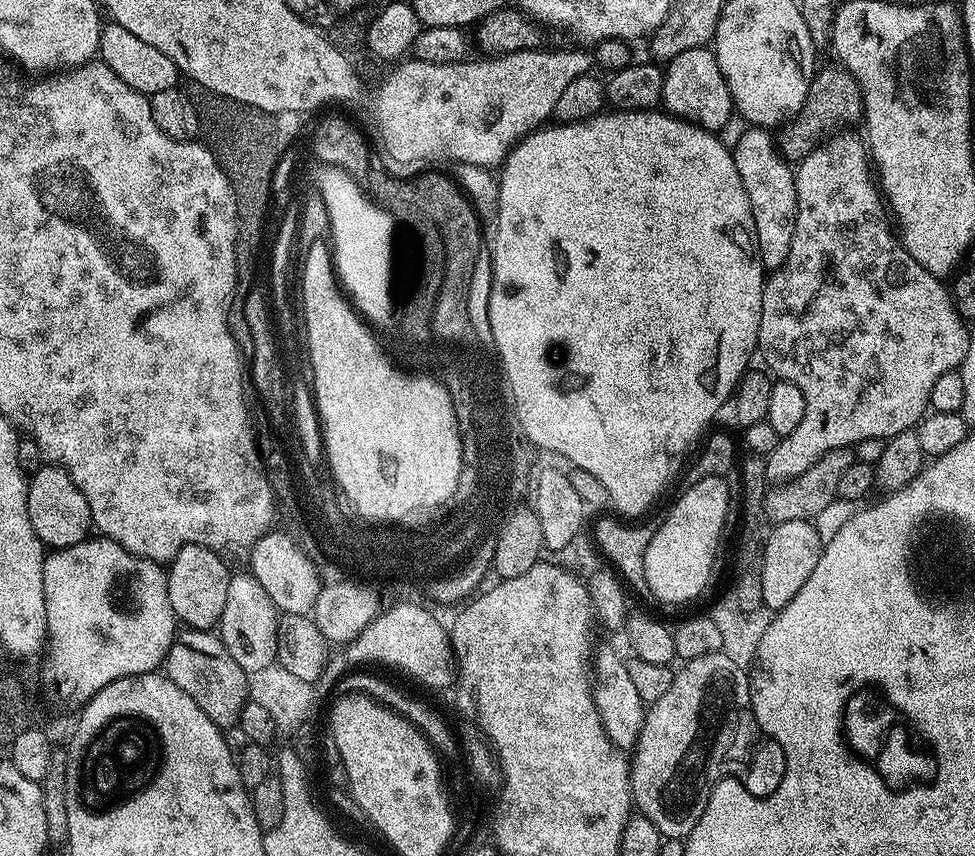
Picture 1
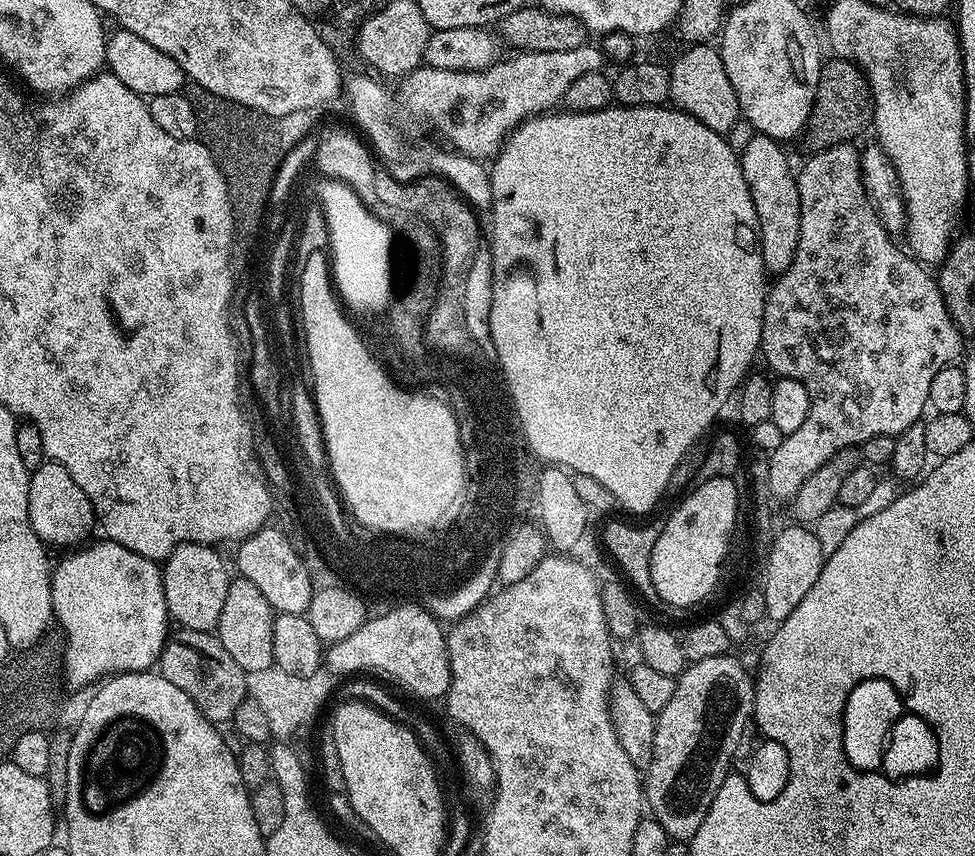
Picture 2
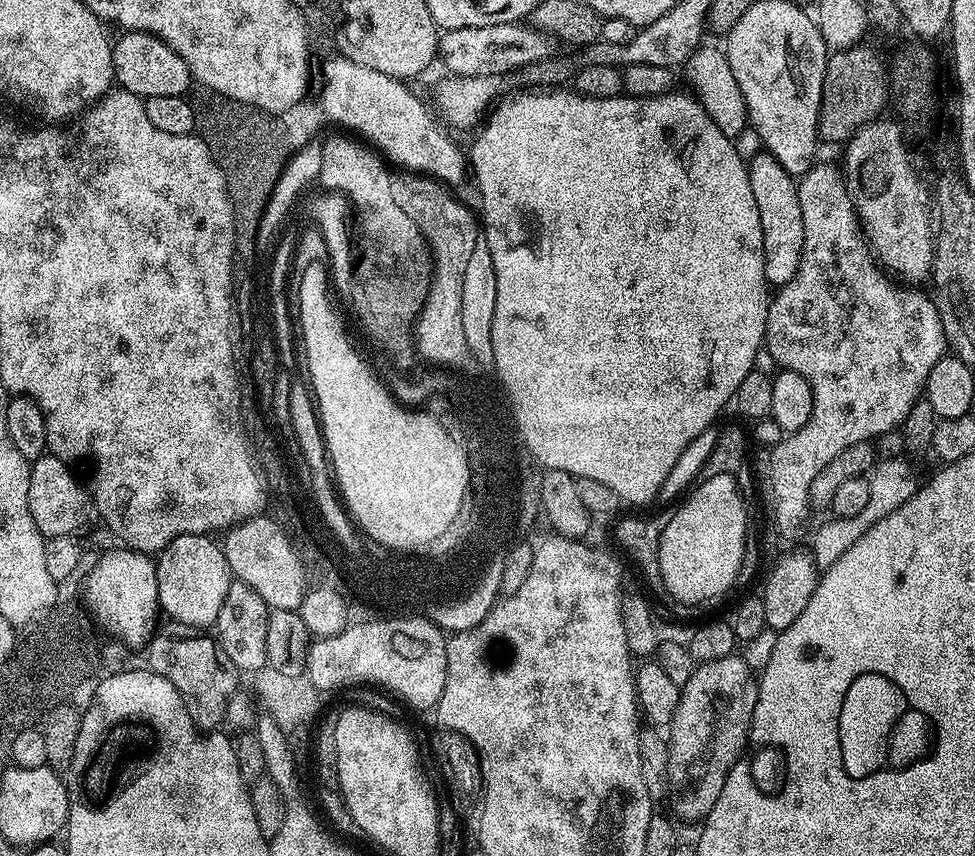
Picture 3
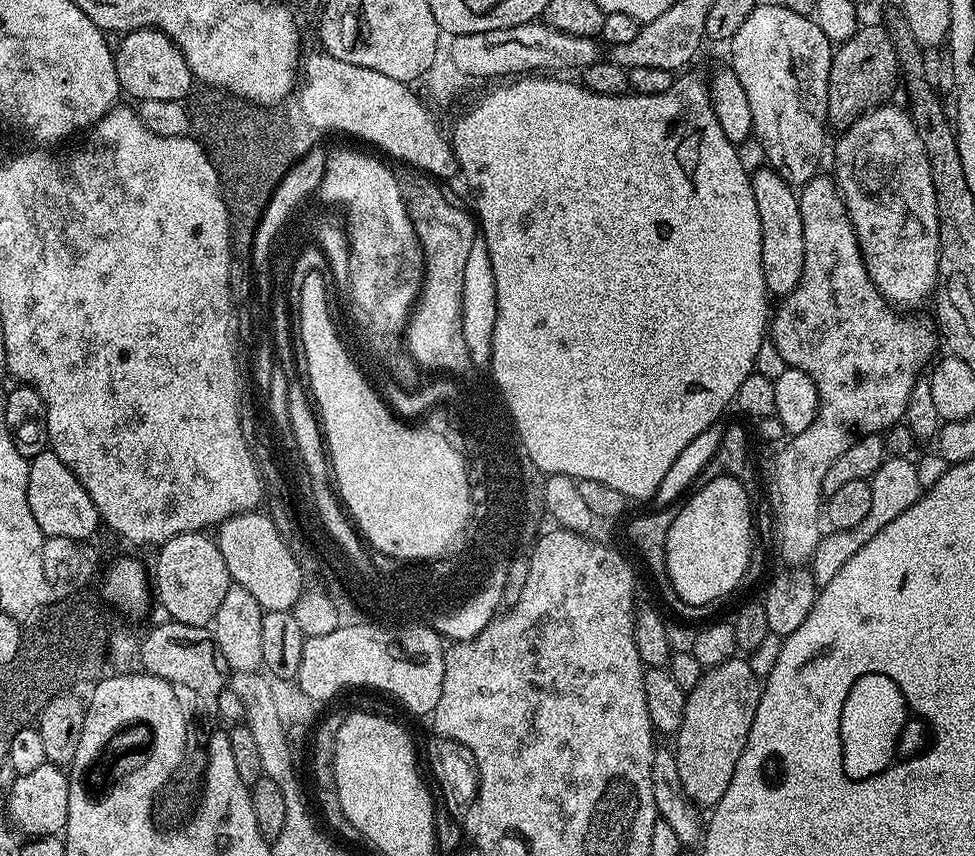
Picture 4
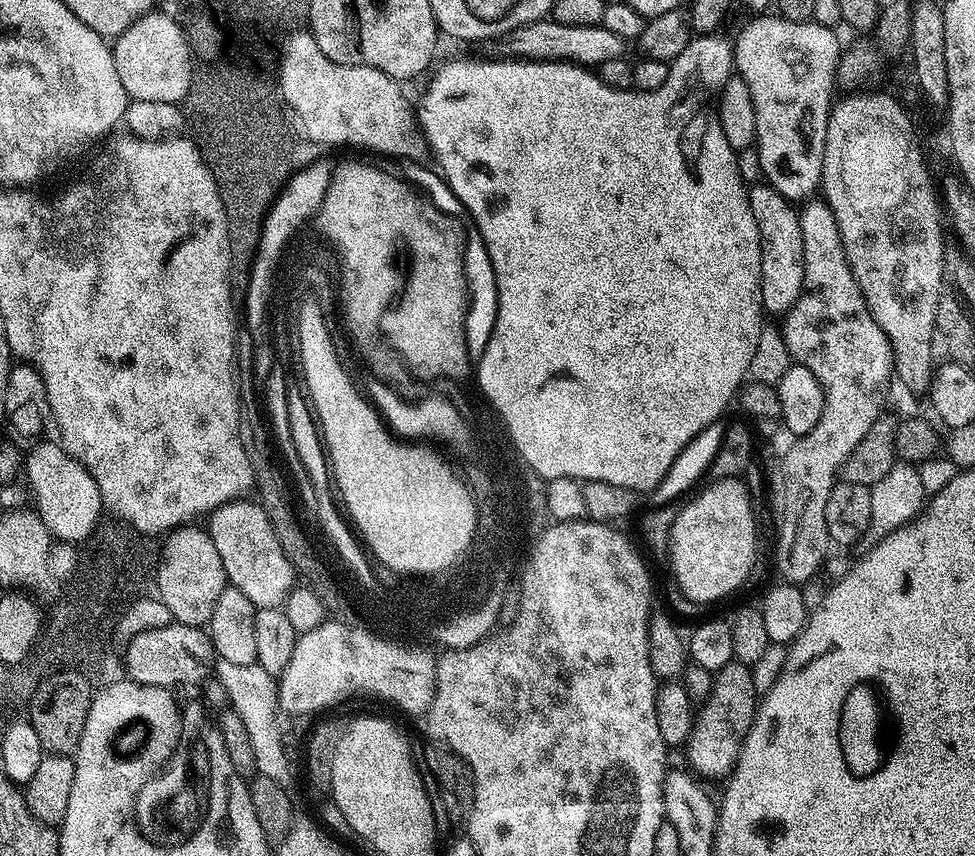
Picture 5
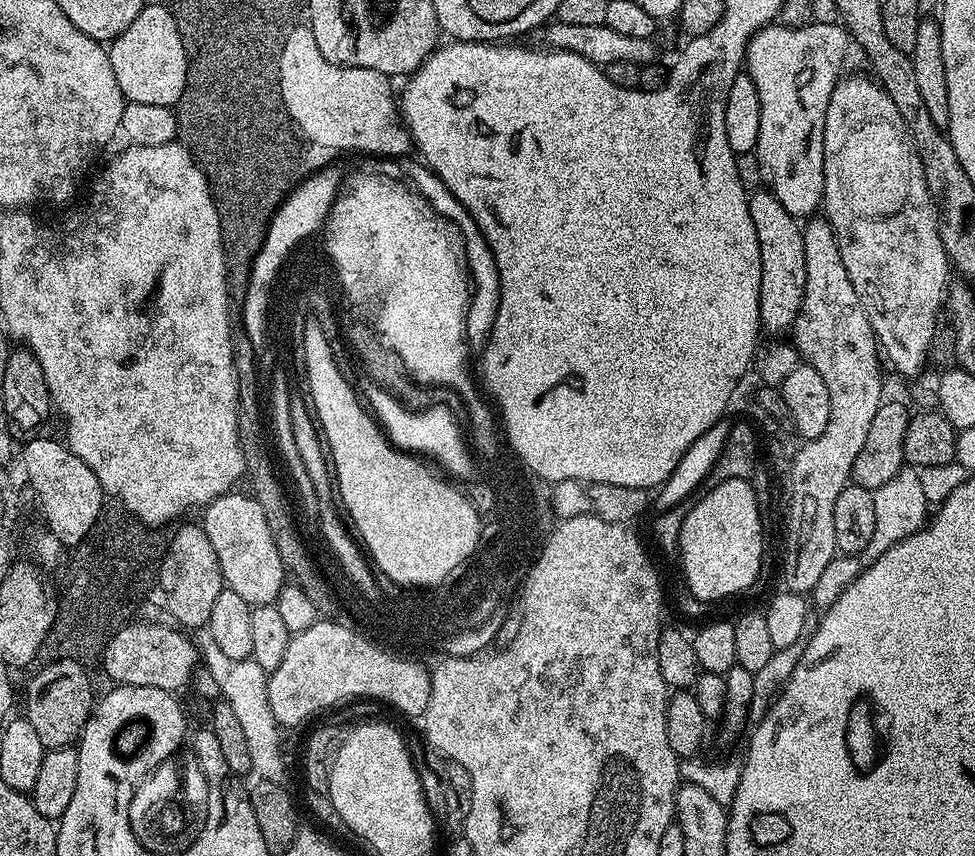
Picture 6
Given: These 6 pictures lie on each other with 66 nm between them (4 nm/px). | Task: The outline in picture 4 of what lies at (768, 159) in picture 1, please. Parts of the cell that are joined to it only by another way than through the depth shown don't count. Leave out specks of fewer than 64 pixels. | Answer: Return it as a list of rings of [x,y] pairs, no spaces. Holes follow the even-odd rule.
[[[770,167],[760,168],[751,173],[751,177],[754,203],[758,205],[758,222],[762,222],[762,274],[769,293],[783,298],[794,290],[794,286],[798,286],[798,278],[802,278],[806,242],[802,234],[800,197],[797,189]]]

